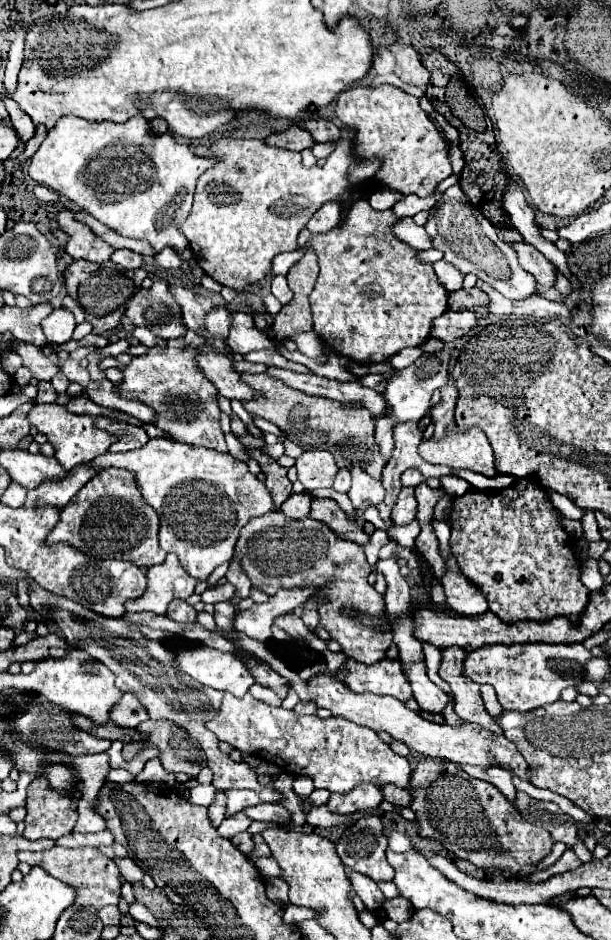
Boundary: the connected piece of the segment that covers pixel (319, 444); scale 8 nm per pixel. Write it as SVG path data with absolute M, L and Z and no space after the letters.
M243 373L245 383L249 383L255 391L261 391L261 399L251 399L249 403L243 403L245 409L253 415L265 417L267 421L275 423L287 439L297 443L303 449L323 449L335 455L337 465L361 465L365 467L375 479L381 481L381 469L385 467L385 461L377 453L377 443L373 439L373 415L367 409L349 409L341 407L337 401L329 401L325 397L311 397L301 391L293 391L291 387L285 387L285 383L277 383L277 379L269 379L269 375L251 375Z

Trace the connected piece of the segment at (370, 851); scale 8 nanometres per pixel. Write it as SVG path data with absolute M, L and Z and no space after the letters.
M363 815L347 827L337 843L337 855L343 865L375 881L391 881L395 871L385 859L387 837L381 817Z

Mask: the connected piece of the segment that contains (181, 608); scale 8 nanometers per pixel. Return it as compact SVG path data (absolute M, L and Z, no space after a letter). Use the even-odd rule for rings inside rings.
M173 601L173 603L169 603L169 609L167 609L167 619L171 619L171 621L175 621L177 625L183 625L183 623L193 623L193 621L197 621L197 611L191 607L191 605L187 605L185 601Z

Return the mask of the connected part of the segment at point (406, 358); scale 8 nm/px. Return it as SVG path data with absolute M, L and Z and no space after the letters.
M413 347L413 349L403 349L403 351L399 351L397 355L393 355L391 359L389 359L389 363L395 367L395 369L405 369L405 367L409 367L409 365L413 365L415 363L415 359L419 359L423 355L423 351L421 351L421 347Z

